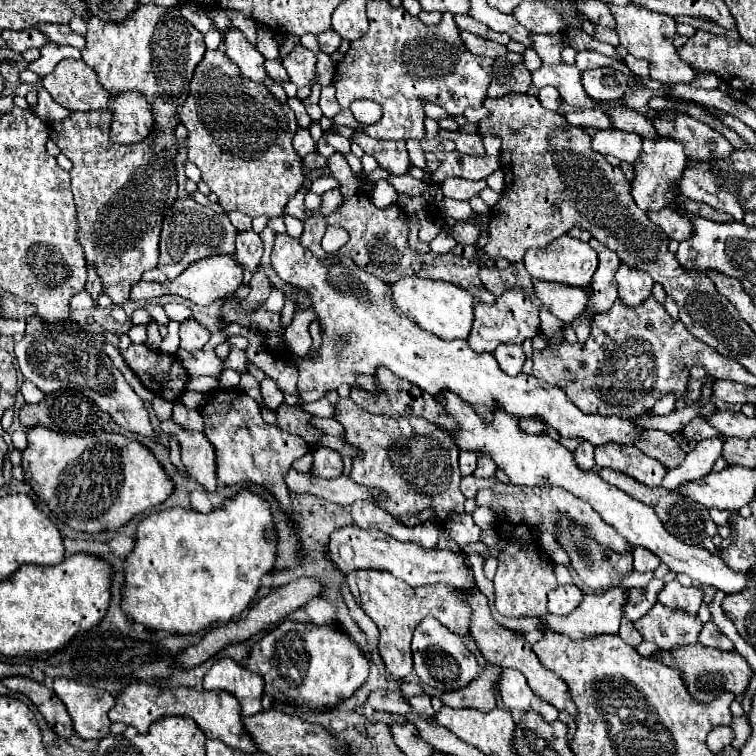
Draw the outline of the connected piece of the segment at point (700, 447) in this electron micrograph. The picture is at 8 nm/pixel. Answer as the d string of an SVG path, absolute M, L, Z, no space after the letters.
M711 437L711 439L703 439L695 445L695 449L685 457L683 465L669 469L669 473L663 479L663 487L667 491L675 491L675 487L679 487L681 483L687 481L695 481L699 477L705 477L707 473L711 473L713 463L721 457L723 451L723 443L725 439L721 437Z

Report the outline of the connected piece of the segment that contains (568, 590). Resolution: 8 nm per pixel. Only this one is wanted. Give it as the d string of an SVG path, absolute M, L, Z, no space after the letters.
M559 585L549 593L549 613L569 615L581 605L583 591L577 585Z

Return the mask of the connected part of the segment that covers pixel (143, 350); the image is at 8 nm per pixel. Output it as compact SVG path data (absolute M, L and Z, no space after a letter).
M131 343L127 349L119 351L125 363L141 379L141 383L153 391L157 397L167 401L177 401L185 393L189 381L187 369L181 365L177 355L151 349L149 345Z

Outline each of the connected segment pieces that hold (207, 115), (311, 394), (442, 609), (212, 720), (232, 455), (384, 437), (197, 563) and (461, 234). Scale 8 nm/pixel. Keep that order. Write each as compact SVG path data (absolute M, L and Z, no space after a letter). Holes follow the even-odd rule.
M207 49L195 67L189 97L175 117L187 127L187 159L199 167L201 179L219 197L219 205L225 213L239 211L249 217L283 217L287 201L301 189L307 173L303 159L293 151L291 139L299 125L287 103L281 103L263 83L257 85L245 79L223 51Z
M277 235L271 253L271 265L277 277L281 277L285 283L311 293L313 309L317 311L321 323L323 345L319 349L319 357L315 361L305 357L305 361L301 361L297 367L297 393L301 405L323 399L329 391L335 391L343 383L355 385L357 373L375 375L377 367L387 367L397 377L411 381L431 395L437 395L447 387L463 401L471 403L485 421L491 421L493 411L499 407L515 417L539 417L545 425L555 427L561 437L581 437L593 445L603 445L609 441L631 445L641 433L641 427L637 427L633 419L581 413L573 401L569 401L565 391L551 387L533 375L505 375L497 367L497 361L491 353L475 353L463 339L443 341L437 335L419 329L405 315L401 315L401 311L397 311L389 285L381 283L381 279L375 275L361 271L361 267L357 267L357 263L353 263L349 257L335 255L333 275L327 275L329 269L317 257L313 257L309 249L301 247L299 239ZM339 337L349 337L351 343L343 347L337 343Z
M357 571L357 585L361 593L361 605L365 613L379 627L379 653L387 665L387 671L395 677L407 677L413 671L411 659L411 635L415 627L427 617L439 619L457 635L465 635L469 627L469 607L463 603L463 595L457 595L457 589L437 583L411 587L403 585L401 579L395 579L387 571Z
M129 683L123 693L117 697L115 707L109 711L109 719L121 721L125 725L135 727L139 733L147 733L149 725L167 715L185 715L195 719L195 723L205 731L207 739L221 739L225 745L231 745L241 751L257 751L251 737L247 735L241 723L241 707L239 701L221 689L215 691L197 691L191 687L177 689L159 689L147 683Z
M239 389L217 391L213 399L209 399L201 409L201 417L205 421L205 437L215 449L219 481L223 485L235 485L243 481L263 485L277 497L283 509L289 511L291 499L289 499L285 475L289 473L291 463L309 451L305 441L297 435L285 433L277 425L267 425L261 419L261 411L255 399Z
M339 399L335 407L339 413L337 421L345 427L347 443L359 447L365 455L363 459L353 461L351 479L367 487L383 489L387 493L387 501L379 503L381 509L389 511L409 527L425 523L425 511L431 513L435 523L443 523L449 513L465 511L465 495L459 489L459 449L449 433L415 415L401 419L373 415L357 407L351 399Z
M249 487L239 489L235 497L229 497L227 501L223 501L221 507L213 509L211 513L199 513L195 509L181 509L181 507L173 507L173 509L165 509L165 511L159 511L159 513L151 513L149 517L145 517L139 523L137 537L135 537L135 547L125 559L125 587L123 587L123 605L121 607L133 621L143 623L147 629L183 633L183 635L199 633L199 631L207 629L211 623L217 623L217 621L227 623L233 617L237 617L239 613L243 613L247 609L247 605L255 599L255 595L257 595L257 591L261 587L263 575L267 575L273 569L275 559L277 559L277 529L275 529L275 519L273 519L273 513L271 513L271 505L269 505L269 501L263 495L255 493Z
M457 223L453 227L453 239L459 243L459 245L477 245L477 239L479 239L479 229L469 225L469 223Z

